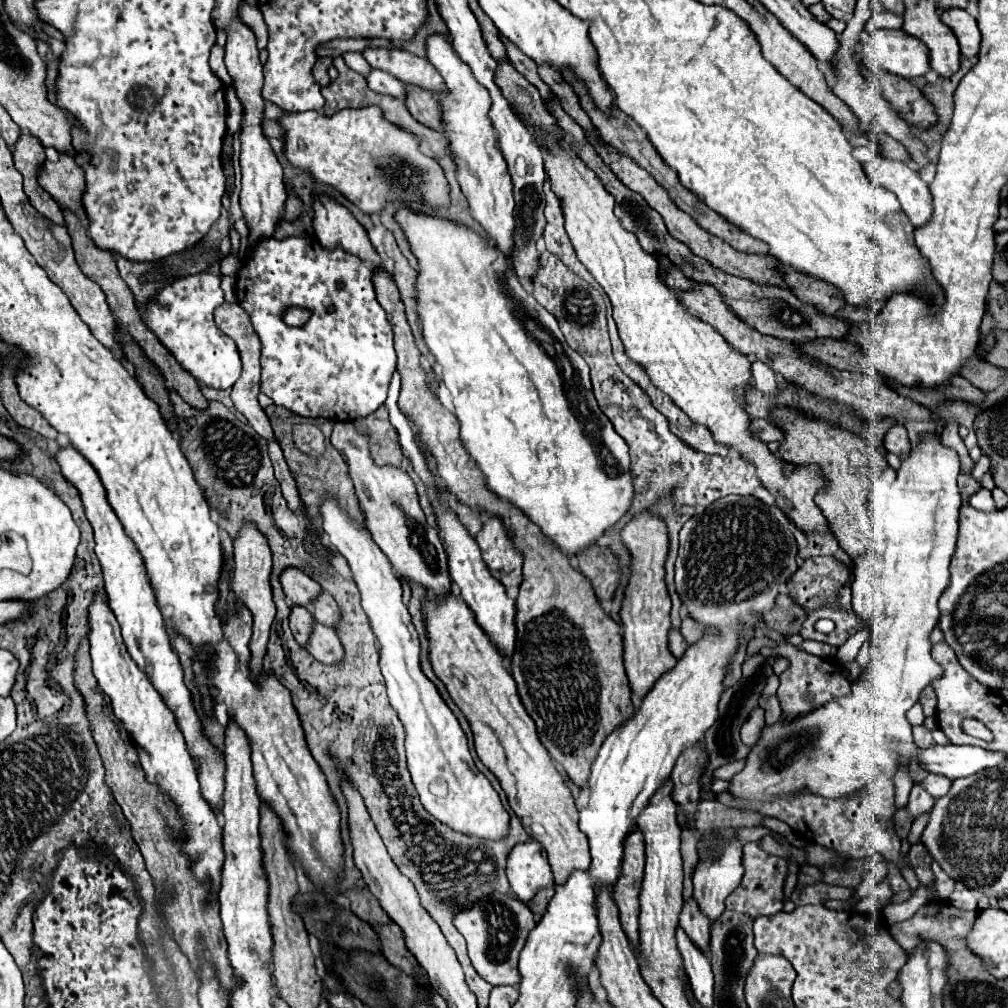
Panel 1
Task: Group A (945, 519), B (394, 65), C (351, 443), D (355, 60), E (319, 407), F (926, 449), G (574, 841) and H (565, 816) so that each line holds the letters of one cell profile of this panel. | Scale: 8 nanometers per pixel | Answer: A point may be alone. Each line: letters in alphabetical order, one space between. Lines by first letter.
A F
B
C
D
E
G H

